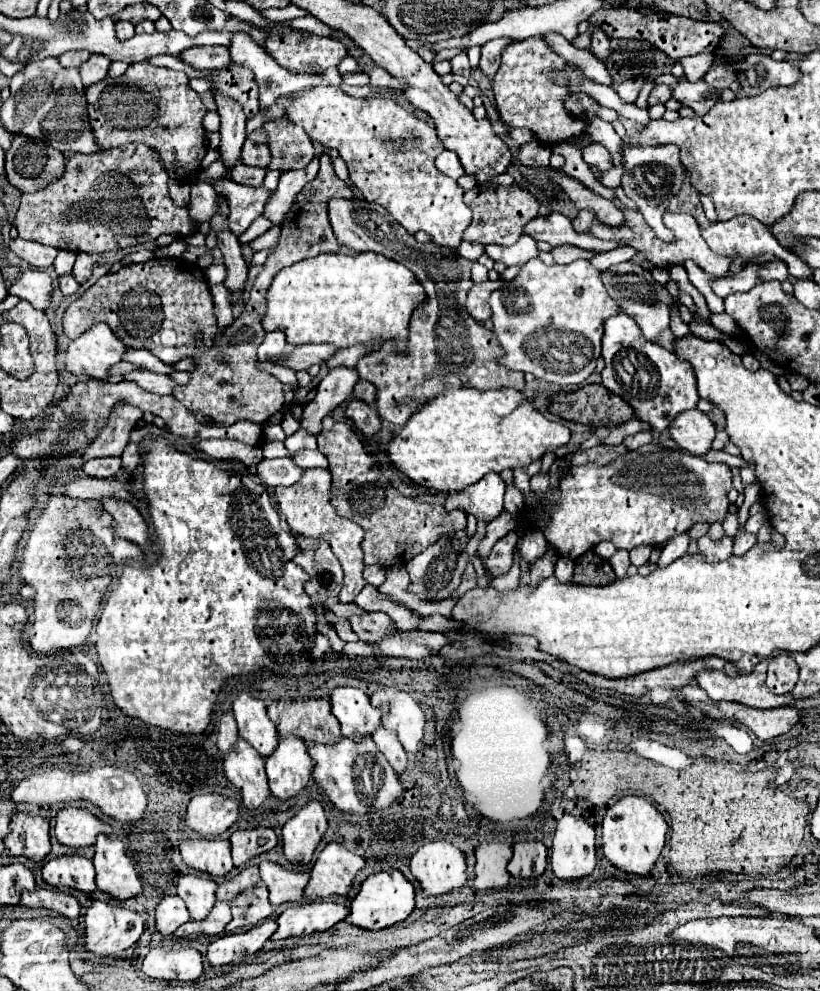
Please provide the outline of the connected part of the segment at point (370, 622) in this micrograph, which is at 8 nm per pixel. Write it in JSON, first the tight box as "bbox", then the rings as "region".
{"bbox":[349,612,399,644],"region":[[[365,612],[363,616],[349,618],[349,622],[351,622],[355,634],[359,636],[359,640],[363,640],[367,644],[377,644],[383,638],[399,632],[395,628],[393,620],[387,614],[381,614],[381,612]]]}

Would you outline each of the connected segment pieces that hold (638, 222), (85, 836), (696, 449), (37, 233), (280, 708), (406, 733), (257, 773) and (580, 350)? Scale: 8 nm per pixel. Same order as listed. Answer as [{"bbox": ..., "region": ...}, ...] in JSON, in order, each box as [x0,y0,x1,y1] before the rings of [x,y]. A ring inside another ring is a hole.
[{"bbox":[591,208,733,276],"region":[[[629,208],[625,210],[625,226],[623,228],[609,228],[609,226],[605,226],[601,222],[593,222],[593,230],[591,232],[595,236],[599,236],[599,238],[611,238],[611,240],[625,242],[627,246],[633,246],[635,250],[643,252],[647,256],[647,260],[651,260],[655,266],[673,266],[673,264],[683,266],[687,260],[693,260],[701,270],[705,270],[705,272],[709,272],[713,276],[725,276],[729,272],[729,266],[733,264],[733,258],[725,258],[725,256],[715,254],[715,252],[709,250],[709,246],[705,244],[705,240],[701,236],[701,230],[699,230],[699,226],[697,226],[697,222],[695,222],[693,216],[667,212],[663,220],[665,220],[665,226],[675,232],[677,242],[667,244],[667,242],[659,240],[655,236],[655,232],[649,228],[649,224],[645,222],[645,218],[641,216],[641,212],[635,212],[635,210],[629,210]]]},{"bbox":[55,808,111,848],"region":[[[65,808],[55,818],[55,836],[63,846],[87,848],[93,846],[99,834],[111,834],[111,826],[97,820],[81,808]]]},{"bbox":[669,410,717,456],"region":[[[687,410],[673,420],[673,426],[669,426],[669,434],[679,448],[687,450],[689,454],[703,456],[711,450],[717,428],[707,414],[699,410]]]},{"bbox":[15,142,197,254],"region":[[[131,142],[121,148],[101,150],[97,154],[71,156],[65,164],[63,178],[35,194],[23,194],[15,216],[15,228],[23,240],[49,244],[59,250],[103,254],[127,246],[155,242],[161,234],[177,234],[177,238],[185,238],[197,230],[197,224],[189,218],[187,208],[177,208],[171,202],[167,194],[167,170],[157,150],[141,142]]]},{"bbox":[267,700,341,744],"region":[[[275,700],[267,712],[281,736],[293,734],[311,744],[333,744],[341,738],[339,722],[327,700]]]},{"bbox":[371,688,425,754],"region":[[[379,688],[371,704],[383,712],[383,726],[397,734],[407,754],[417,754],[423,746],[425,716],[419,704],[403,690]]]},{"bbox":[225,738,271,810],"region":[[[241,738],[235,742],[231,754],[225,756],[225,776],[241,792],[243,804],[249,810],[259,808],[271,796],[265,776],[265,758]]]},{"bbox":[489,258,621,386],"region":[[[539,258],[529,260],[511,282],[491,294],[489,304],[493,310],[493,332],[497,334],[505,350],[505,356],[499,362],[511,370],[531,372],[535,378],[553,384],[583,386],[587,378],[595,372],[595,362],[601,356],[605,320],[621,312],[617,302],[607,294],[599,276],[601,272],[593,268],[589,260],[575,260],[567,266],[545,266]]]}]

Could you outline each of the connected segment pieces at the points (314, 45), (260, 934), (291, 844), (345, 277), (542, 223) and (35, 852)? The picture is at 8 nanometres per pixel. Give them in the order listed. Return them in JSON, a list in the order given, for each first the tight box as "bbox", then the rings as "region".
[{"bbox":[265,26,347,72],"region":[[[273,26],[269,30],[271,38],[267,40],[265,50],[287,70],[323,72],[329,66],[339,66],[347,56],[347,48],[337,40],[311,36],[285,26]]]},{"bbox":[207,918,277,966],"region":[[[269,918],[263,924],[257,924],[243,934],[219,936],[209,944],[207,960],[211,966],[225,966],[231,962],[239,962],[245,956],[259,952],[275,930],[277,930],[277,922]]]},{"bbox":[283,800,327,864],"region":[[[317,800],[301,808],[283,826],[283,854],[291,864],[309,864],[315,848],[323,840],[327,818]]]},{"bbox":[263,252,425,354],"region":[[[375,252],[365,254],[319,254],[295,262],[293,266],[281,270],[269,292],[267,292],[267,314],[263,318],[263,328],[267,332],[281,330],[287,336],[287,342],[293,346],[301,344],[333,344],[337,348],[347,348],[355,344],[365,344],[373,350],[389,340],[395,340],[395,348],[401,354],[407,354],[407,336],[409,336],[409,318],[413,310],[425,300],[421,282],[413,276],[403,264],[389,260]]]},{"bbox":[523,212,623,252],"region":[[[557,212],[533,218],[529,224],[525,224],[523,234],[533,236],[535,240],[549,242],[551,246],[569,244],[569,246],[577,246],[577,248],[585,248],[585,250],[595,250],[595,252],[607,252],[607,250],[615,250],[615,248],[623,246],[619,242],[599,240],[593,234],[577,234],[573,230],[571,220]]]},{"bbox":[5,812,49,862],"region":[[[15,812],[9,828],[11,834],[5,838],[9,856],[25,856],[33,862],[41,862],[49,854],[49,822],[43,816]]]}]

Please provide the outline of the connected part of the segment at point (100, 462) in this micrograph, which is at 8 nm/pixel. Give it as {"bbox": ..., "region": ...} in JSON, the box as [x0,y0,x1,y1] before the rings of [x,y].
{"bbox":[83,458,121,478],"region":[[[95,458],[83,464],[83,472],[95,478],[111,478],[121,470],[121,458]]]}

